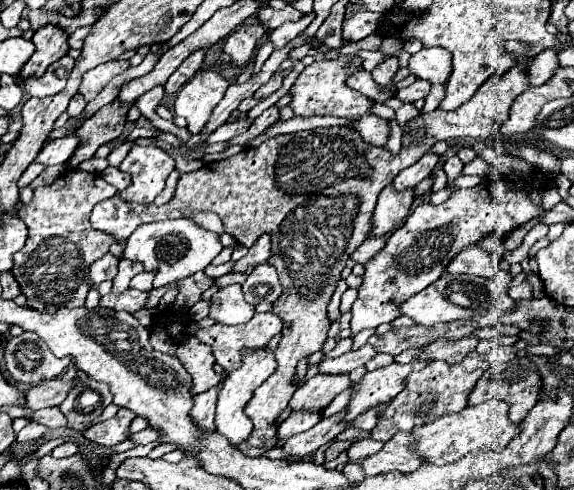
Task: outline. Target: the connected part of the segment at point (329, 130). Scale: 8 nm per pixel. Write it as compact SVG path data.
M506 41L506 51L516 57L516 67L508 69L502 75L490 75L490 79L486 79L482 83L482 87L474 93L474 97L470 101L466 101L464 105L460 105L456 111L446 113L446 111L436 109L424 117L412 119L410 129L414 131L416 127L424 127L426 141L420 145L414 139L414 145L402 147L402 151L398 155L392 155L384 147L370 147L350 127L326 127L326 129L320 127L320 129L310 129L310 131L298 131L292 135L278 135L274 139L264 141L256 149L244 147L240 153L236 153L230 159L208 163L202 169L192 171L192 173L182 173L178 179L174 197L162 207L158 207L154 203L140 205L140 203L122 199L120 191L124 191L128 187L130 177L124 177L128 173L120 171L118 167L106 167L100 173L104 177L104 181L108 181L110 185L116 187L116 195L100 201L92 209L90 219L92 219L92 227L96 227L100 231L108 231L114 239L128 239L132 235L132 231L144 223L154 223L154 221L164 221L164 219L180 219L180 217L184 217L184 211L192 211L192 213L214 211L222 219L225 231L247 248L250 248L258 236L264 233L272 237L272 253L270 253L268 263L276 267L278 279L282 285L282 295L272 303L272 313L282 319L284 329L282 329L282 339L278 343L278 349L274 351L278 367L272 373L272 377L268 377L254 391L252 399L246 405L246 415L252 419L254 429L252 429L252 435L248 437L248 441L242 443L242 447L240 447L242 453L246 453L250 457L258 457L258 455L264 455L268 449L272 449L278 443L278 437L276 437L278 427L274 423L280 417L280 413L288 407L288 401L292 399L292 395L298 387L294 383L296 367L302 359L320 351L326 341L326 331L330 325L330 321L326 317L326 305L328 305L338 281L342 279L340 273L346 267L350 253L356 247L360 247L364 243L364 239L368 237L370 217L376 207L376 199L378 199L380 191L386 185L390 185L392 179L402 169L416 163L436 141L446 141L446 139L454 139L454 137L474 137L474 139L490 139L492 137L492 141L496 141L500 137L500 123L504 123L504 119L508 119L512 101L530 87L528 65L532 61L528 55L528 51L530 51L528 43Z

